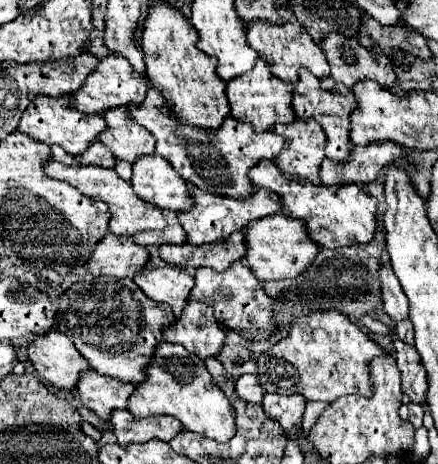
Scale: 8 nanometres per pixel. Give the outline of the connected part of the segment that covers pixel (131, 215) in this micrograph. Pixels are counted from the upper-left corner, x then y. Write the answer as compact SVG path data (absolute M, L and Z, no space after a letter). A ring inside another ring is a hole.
M51 160L45 164L45 174L49 178L69 182L73 188L77 188L83 196L89 196L91 200L105 202L113 214L111 222L109 222L109 232L115 236L135 236L137 232L143 232L143 230L163 230L167 226L161 210L155 208L155 204L147 204L147 202L139 200L139 196L135 196L135 192L131 188L131 184L121 180L115 170L97 168L97 166L75 166L75 168L71 168L71 166L65 166L65 164Z

